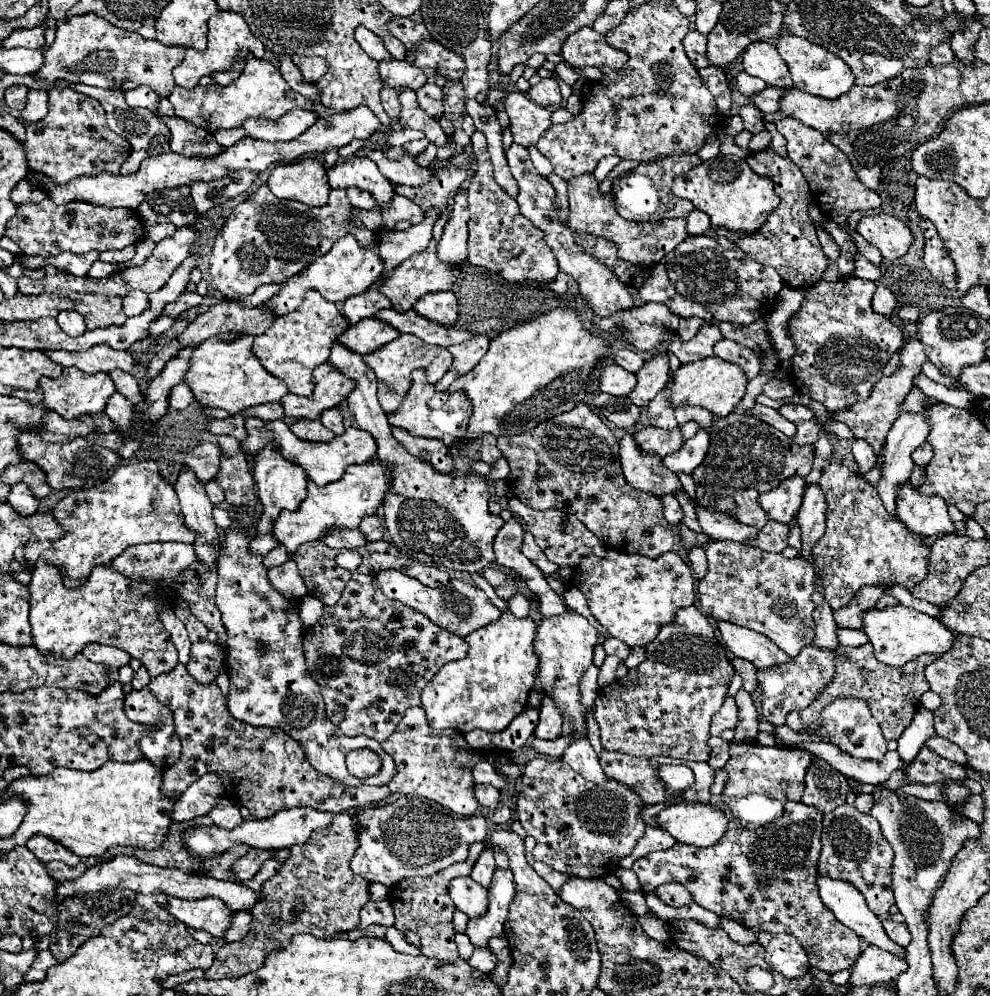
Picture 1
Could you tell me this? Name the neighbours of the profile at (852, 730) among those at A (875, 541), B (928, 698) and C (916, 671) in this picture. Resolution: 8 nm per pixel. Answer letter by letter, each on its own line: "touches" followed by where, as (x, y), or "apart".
A: apart
B: apart
C: touches (854, 697)

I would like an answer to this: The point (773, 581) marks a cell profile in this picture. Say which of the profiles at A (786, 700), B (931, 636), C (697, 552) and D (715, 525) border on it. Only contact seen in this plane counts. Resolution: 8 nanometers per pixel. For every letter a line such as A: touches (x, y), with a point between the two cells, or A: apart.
A: touches (801, 649)
B: apart
C: touches (707, 564)
D: touches (731, 540)

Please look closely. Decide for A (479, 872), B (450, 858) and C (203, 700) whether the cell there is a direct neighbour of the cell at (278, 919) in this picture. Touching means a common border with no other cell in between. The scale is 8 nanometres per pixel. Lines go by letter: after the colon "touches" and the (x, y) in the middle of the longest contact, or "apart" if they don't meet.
A: apart
B: touches (356, 851)
C: touches (347, 811)

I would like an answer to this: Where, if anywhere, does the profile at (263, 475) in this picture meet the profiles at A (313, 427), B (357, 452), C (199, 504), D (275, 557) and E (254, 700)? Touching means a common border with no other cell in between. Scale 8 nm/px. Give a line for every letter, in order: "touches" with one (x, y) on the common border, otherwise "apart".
A: apart
B: touches (283, 456)
C: apart
D: touches (270, 551)
E: touches (252, 554)

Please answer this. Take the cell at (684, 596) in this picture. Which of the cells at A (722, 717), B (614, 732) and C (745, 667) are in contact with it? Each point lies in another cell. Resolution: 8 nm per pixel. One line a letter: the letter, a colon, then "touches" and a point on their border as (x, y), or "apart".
A: apart
B: touches (667, 623)
C: apart

